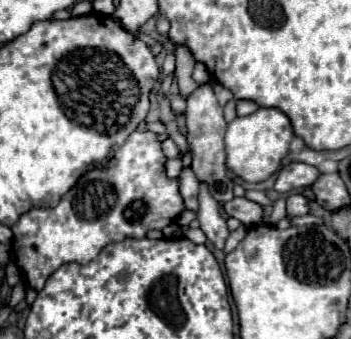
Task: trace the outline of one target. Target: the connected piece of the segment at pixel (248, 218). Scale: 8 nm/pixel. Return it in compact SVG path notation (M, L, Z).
M233 197L231 201L225 203L225 213L229 217L239 219L247 229L253 225L259 225L263 219L263 207L255 201L249 201L247 197Z

